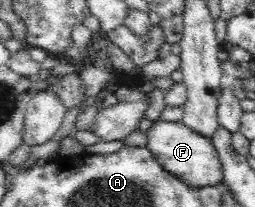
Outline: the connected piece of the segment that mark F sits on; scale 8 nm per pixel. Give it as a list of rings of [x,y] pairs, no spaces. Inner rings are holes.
[[[155,121],[155,124],[146,132],[147,149],[158,159],[163,170],[179,178],[191,188],[217,187],[224,183],[224,174],[218,151],[214,148],[211,138],[205,137],[182,122],[171,123]]]

